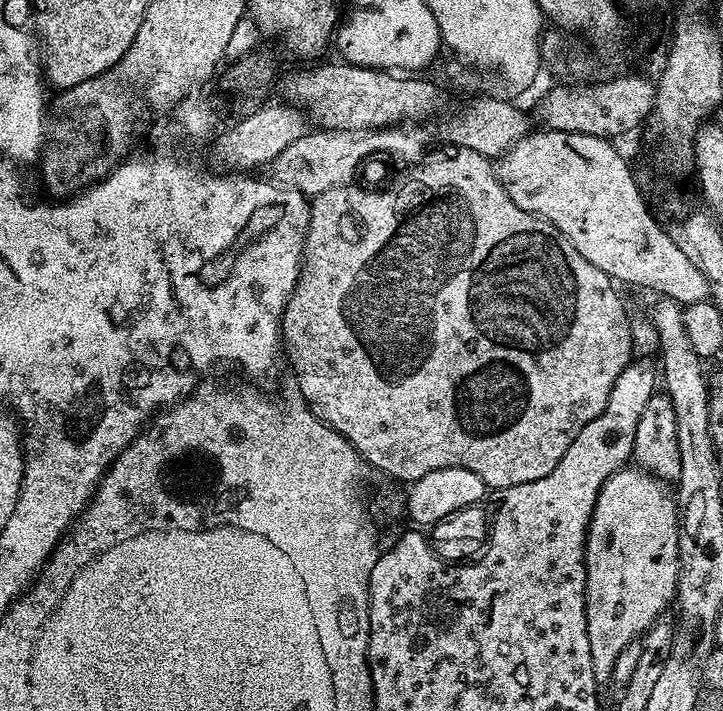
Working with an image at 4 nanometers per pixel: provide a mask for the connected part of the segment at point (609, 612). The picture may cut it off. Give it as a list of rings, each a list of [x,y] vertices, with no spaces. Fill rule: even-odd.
[[[625,466],[603,484],[595,500],[586,534],[586,594],[582,601],[586,606],[586,634],[590,634],[590,662],[594,662],[597,685],[604,686],[604,683],[607,685],[611,681],[618,654],[622,654],[622,650],[632,640],[640,640],[644,633],[661,619],[663,612],[660,611],[675,601],[680,569],[679,537],[677,501],[671,489],[656,476],[636,466]]]

